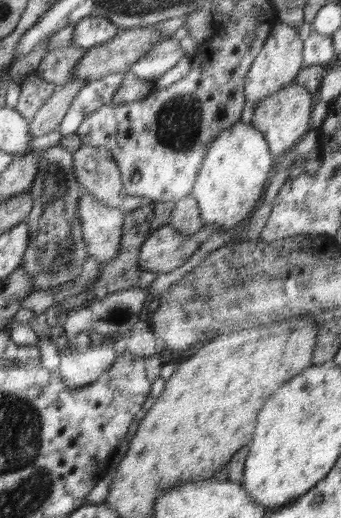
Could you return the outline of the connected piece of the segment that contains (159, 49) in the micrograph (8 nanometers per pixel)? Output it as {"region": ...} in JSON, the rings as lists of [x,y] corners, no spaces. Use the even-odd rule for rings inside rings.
{"region":[[[170,38],[152,47],[144,57],[140,57],[134,65],[130,66],[130,73],[142,80],[155,81],[160,79],[172,69],[185,55],[179,43],[174,43]]]}

